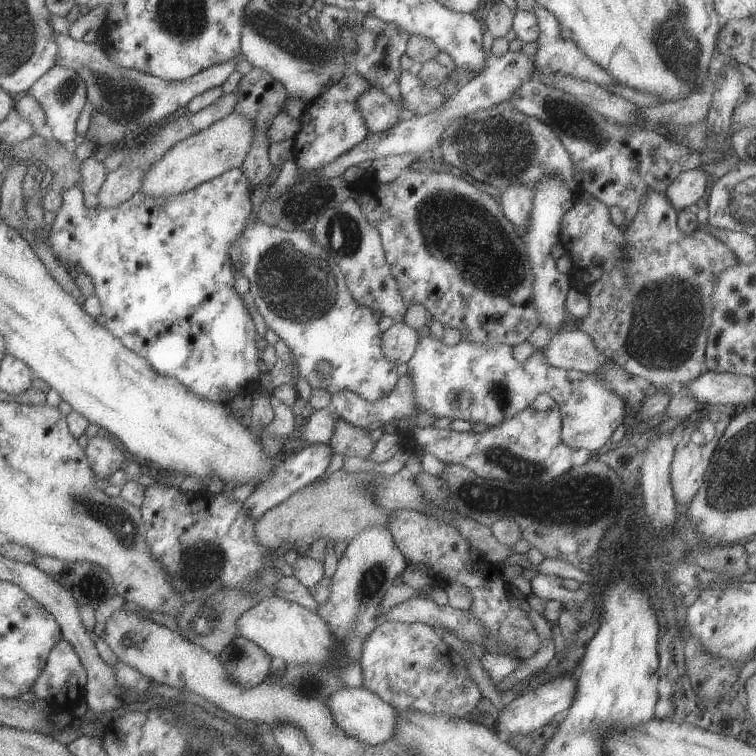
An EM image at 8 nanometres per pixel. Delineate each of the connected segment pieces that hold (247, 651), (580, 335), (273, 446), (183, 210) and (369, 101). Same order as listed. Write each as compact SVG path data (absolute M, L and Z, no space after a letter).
M235 636L217 658L227 672L227 680L231 680L231 684L239 684L243 690L263 684L269 676L271 656L247 638Z
M561 330L559 334L553 334L541 352L545 364L583 374L595 374L607 362L607 358L597 352L591 336L583 330Z
M269 394L269 400L271 400L271 408L275 412L273 420L263 428L261 432L261 444L263 444L263 452L265 452L265 458L275 458L275 454L281 450L281 440L287 438L287 434L293 430L293 412L291 408L287 408L279 398L271 396Z
M241 168L229 170L185 194L179 196L171 196L171 198L147 198L141 192L137 192L133 198L125 200L123 204L111 208L111 210L89 210L85 208L85 200L83 200L83 190L81 186L71 186L67 188L63 194L63 204L61 210L55 214L55 222L49 230L49 248L53 252L53 256L67 268L77 268L85 274L91 276L93 286L95 286L95 296L101 300L101 308L103 308L103 318L105 318L105 328L131 352L135 352L135 356L141 356L143 360L147 360L147 364L159 374L159 376L167 376L173 380L179 380L179 384L183 384L183 388L187 388L187 392L191 392L197 398L215 402L215 404L225 404L229 406L229 402L235 396L253 396L261 386L259 386L259 350L257 350L257 340L259 334L253 328L253 322L243 306L243 296L239 296L233 290L235 284L235 276L231 272L231 258L229 258L229 246L237 242L237 236L243 232L245 224L251 218L251 182L245 176L245 172Z
M369 88L355 100L363 122L369 130L369 134L379 134L383 130L389 130L401 120L401 110L397 104L391 102L387 94L383 94L379 88Z

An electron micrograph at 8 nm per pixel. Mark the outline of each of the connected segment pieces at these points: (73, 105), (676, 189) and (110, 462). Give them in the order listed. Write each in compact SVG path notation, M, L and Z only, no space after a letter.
M53 66L49 72L45 72L45 74L29 88L27 96L33 96L35 102L41 104L41 108L43 108L43 112L45 112L43 120L45 120L47 126L51 128L55 142L59 142L59 144L63 144L63 146L73 144L73 138L77 136L77 134L75 134L75 120L77 120L81 108L83 108L85 102L87 102L87 90L85 90L85 82L81 80L81 76L79 76L75 70L69 70L69 68L63 68L63 66Z
M701 168L681 172L665 192L671 206L675 206L677 212L693 210L693 204L705 194L705 178L707 174Z
M103 436L87 440L85 456L89 458L89 466L97 480L109 480L119 468L125 468L127 464L123 452Z

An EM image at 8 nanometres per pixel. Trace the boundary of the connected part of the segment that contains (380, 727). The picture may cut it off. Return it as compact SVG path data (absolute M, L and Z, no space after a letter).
M339 688L327 698L327 708L331 714L331 720L335 722L335 728L343 736L351 736L355 740L361 740L367 746L379 746L393 738L395 728L395 708L387 702L383 702L379 696L375 696L367 688Z

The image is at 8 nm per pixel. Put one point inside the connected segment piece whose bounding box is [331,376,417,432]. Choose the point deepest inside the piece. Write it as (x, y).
(400, 402)

